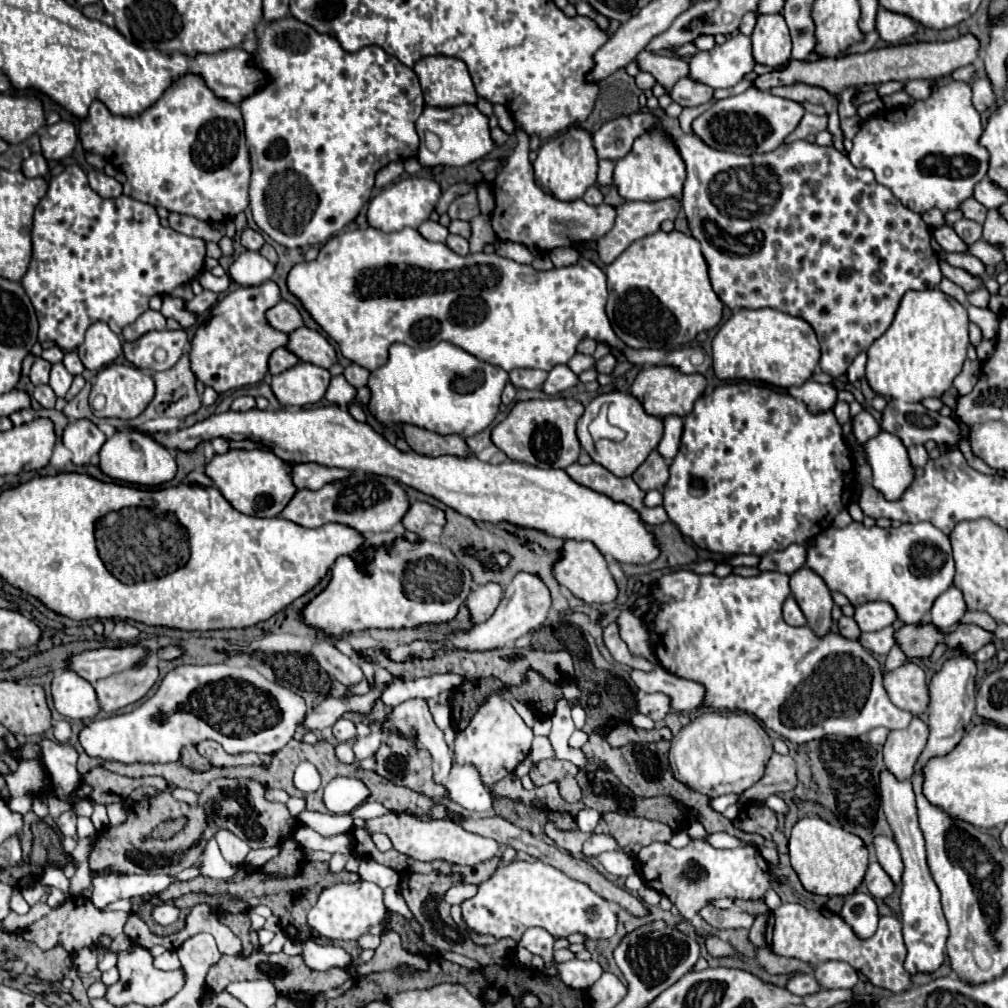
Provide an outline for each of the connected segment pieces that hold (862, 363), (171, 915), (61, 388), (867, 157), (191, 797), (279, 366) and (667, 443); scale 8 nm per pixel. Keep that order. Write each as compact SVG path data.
M860 353L860 355L852 361L852 365L848 367L848 377L850 377L850 381L856 381L858 377L862 377L864 367L866 367L866 353Z
M162 903L154 909L154 921L160 925L172 925L178 919L178 909L172 903Z
M56 363L52 365L52 371L50 371L50 383L52 391L56 393L56 397L64 397L72 385L72 375L66 371L66 367L62 363Z
M952 81L942 89L936 89L926 101L916 101L904 109L888 109L878 113L882 117L872 117L860 125L854 137L854 147L848 159L858 169L870 169L876 181L888 187L894 197L914 213L930 211L938 207L940 211L956 211L962 201L970 199L974 185L988 173L988 151L980 145L982 123L980 115L972 105L970 85L964 81Z
M166 787L164 792L168 791L176 800L186 801L186 803L192 803L192 805L198 805L198 795L187 789L178 789L174 787Z
M276 349L270 357L270 375L278 375L290 367L294 367L300 359L290 349Z
M666 417L664 419L664 435L662 441L658 445L658 453L662 453L662 457L670 463L676 453L678 453L678 445L680 445L680 437L682 437L682 417Z

